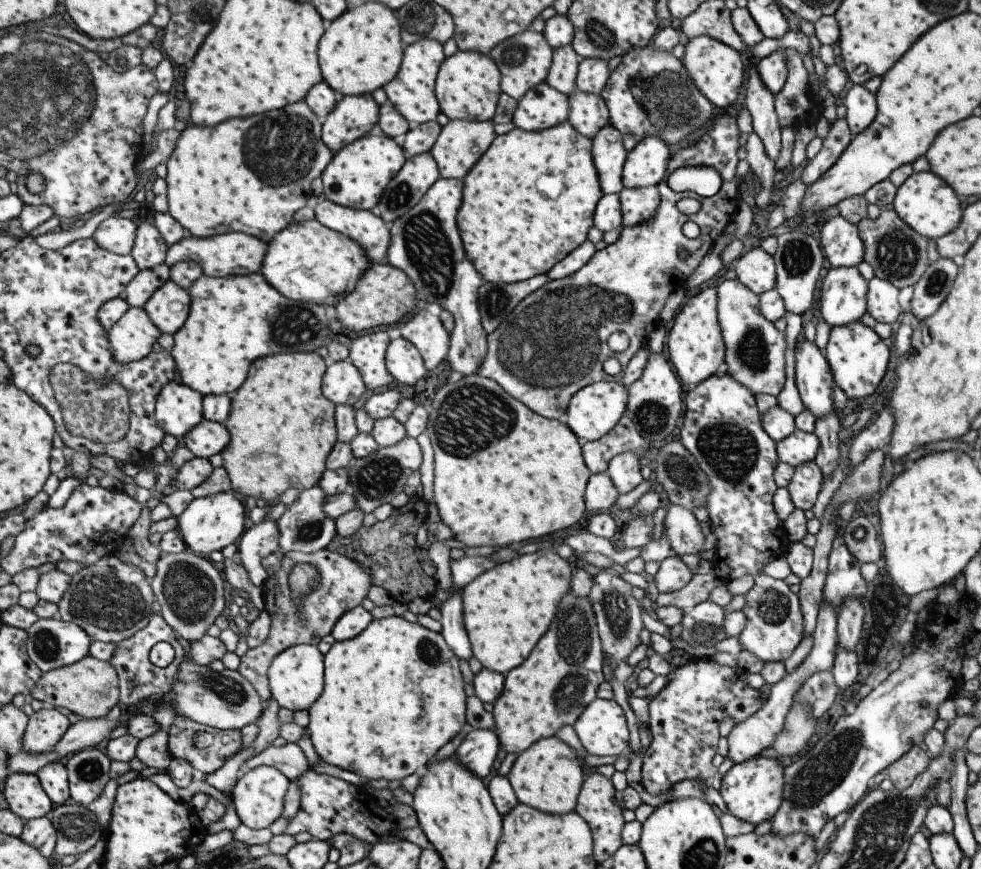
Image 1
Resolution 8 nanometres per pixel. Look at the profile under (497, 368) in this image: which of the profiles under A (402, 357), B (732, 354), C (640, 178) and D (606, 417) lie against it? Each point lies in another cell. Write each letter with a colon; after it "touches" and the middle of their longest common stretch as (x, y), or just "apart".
A: apart
B: apart
C: touches (664, 171)
D: touches (582, 387)

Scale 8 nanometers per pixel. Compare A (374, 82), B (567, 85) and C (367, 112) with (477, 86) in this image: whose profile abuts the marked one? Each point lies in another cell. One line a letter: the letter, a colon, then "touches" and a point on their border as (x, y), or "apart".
A: apart
B: apart
C: apart

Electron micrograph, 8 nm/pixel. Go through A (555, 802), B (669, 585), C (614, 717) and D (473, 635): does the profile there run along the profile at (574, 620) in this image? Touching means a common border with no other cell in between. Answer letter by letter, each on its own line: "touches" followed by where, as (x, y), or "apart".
A: touches (534, 741)
B: apart
C: touches (581, 710)
D: touches (540, 636)

